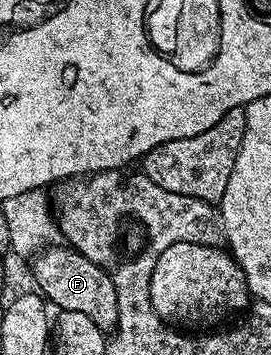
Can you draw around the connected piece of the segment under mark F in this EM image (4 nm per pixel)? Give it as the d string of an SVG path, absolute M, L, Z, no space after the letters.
M54 245L40 252L32 260L31 266L36 290L52 306L54 303L58 312L83 313L91 317L91 321L95 321L95 325L99 325L99 329L106 333L112 333L116 329L119 321L119 301L115 297L113 276L102 264L91 261L68 245Z

